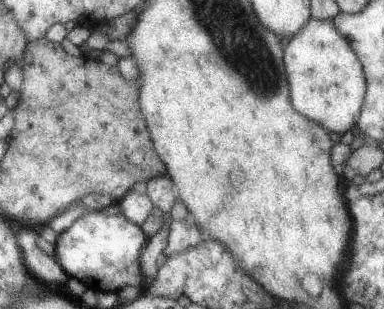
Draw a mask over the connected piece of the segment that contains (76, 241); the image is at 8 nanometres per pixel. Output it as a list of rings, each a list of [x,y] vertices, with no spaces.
[[[86,210],[69,228],[59,233],[59,238],[55,243],[56,256],[54,257],[70,278],[78,279],[86,285],[88,290],[94,290],[97,293],[118,293],[126,286],[144,288],[145,277],[141,268],[141,255],[148,238],[142,226],[130,221],[124,214],[106,215],[103,210]]]

